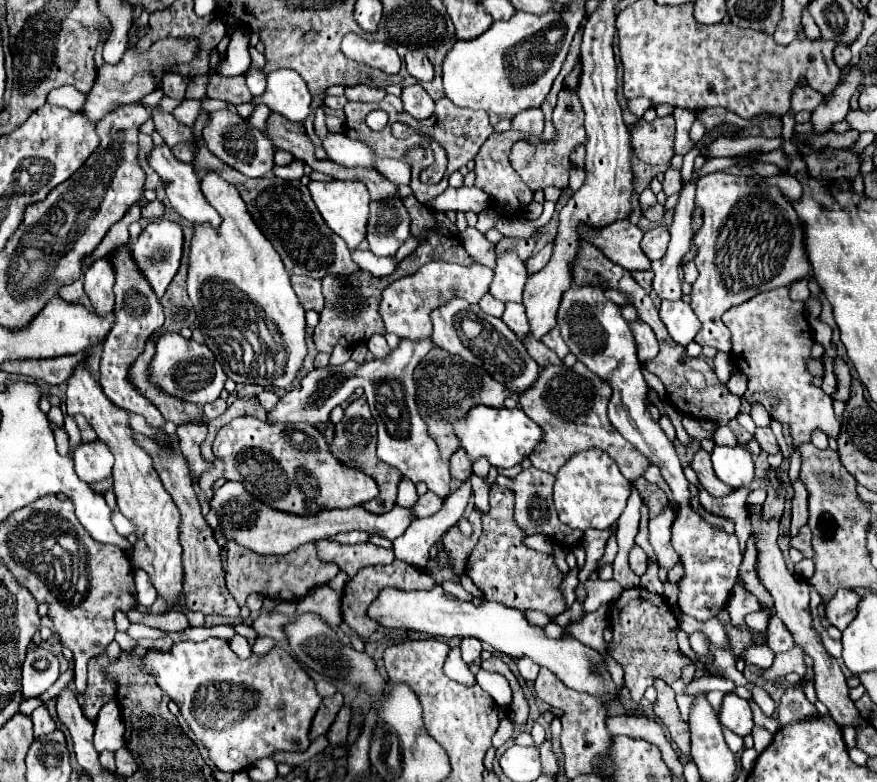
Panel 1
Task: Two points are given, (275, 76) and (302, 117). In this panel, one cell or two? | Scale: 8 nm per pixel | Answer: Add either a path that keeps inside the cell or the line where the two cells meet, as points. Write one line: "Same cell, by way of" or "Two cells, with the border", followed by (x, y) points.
Same cell, by way of (292, 97)

